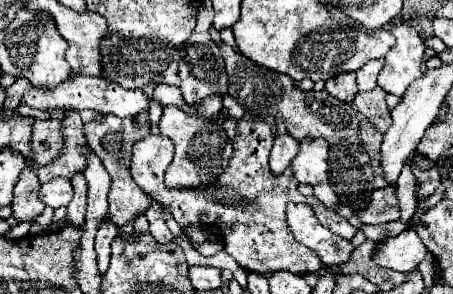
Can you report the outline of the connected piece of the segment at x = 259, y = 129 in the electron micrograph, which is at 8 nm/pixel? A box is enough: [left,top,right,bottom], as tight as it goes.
[132,121,356,273]

